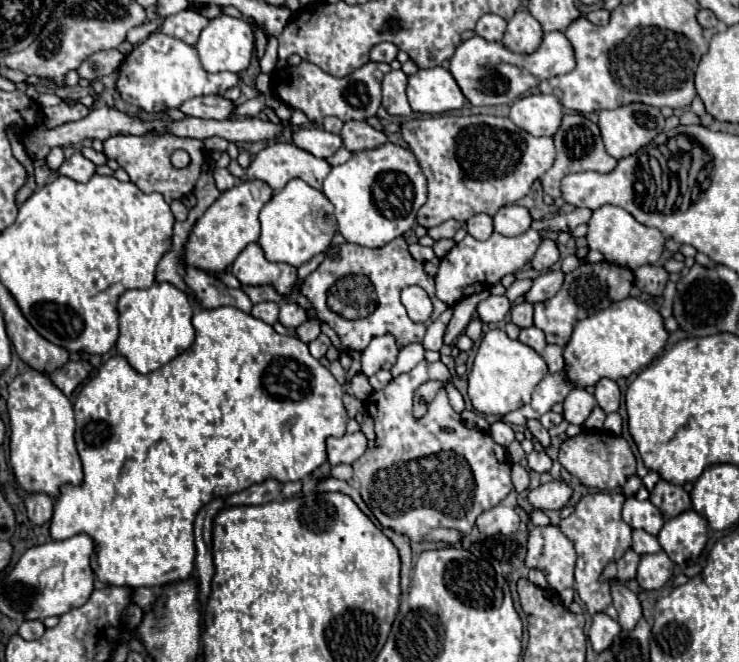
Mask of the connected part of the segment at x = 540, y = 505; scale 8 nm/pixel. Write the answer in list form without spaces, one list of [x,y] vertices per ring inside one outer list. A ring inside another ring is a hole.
[[[549,481],[549,483],[541,483],[535,489],[529,489],[527,499],[535,509],[541,509],[541,511],[555,509],[555,511],[559,511],[569,503],[571,493],[573,491],[563,481]]]

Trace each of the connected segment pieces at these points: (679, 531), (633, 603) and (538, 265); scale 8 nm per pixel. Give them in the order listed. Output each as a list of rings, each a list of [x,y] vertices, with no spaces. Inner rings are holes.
[[[689,509],[673,519],[667,519],[657,539],[673,563],[685,565],[701,555],[707,543],[707,521]]]
[[[615,583],[611,587],[611,595],[613,595],[613,607],[619,613],[619,625],[623,631],[631,631],[637,627],[639,619],[643,617],[641,611],[641,603],[637,599],[635,593],[631,593],[623,583]]]
[[[543,239],[541,247],[537,249],[537,253],[535,253],[533,259],[531,259],[531,265],[533,265],[535,271],[547,271],[547,269],[551,269],[557,261],[559,261],[559,251],[557,251],[555,241]]]

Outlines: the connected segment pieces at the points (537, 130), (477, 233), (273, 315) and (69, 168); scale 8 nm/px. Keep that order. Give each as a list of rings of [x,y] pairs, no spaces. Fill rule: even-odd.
[[[527,95],[511,105],[509,119],[535,137],[551,137],[561,125],[561,103],[555,95]]]
[[[477,213],[467,221],[467,233],[475,239],[487,239],[493,233],[493,219],[485,213]]]
[[[273,301],[257,303],[257,305],[253,305],[251,315],[261,319],[261,321],[265,321],[265,323],[269,323],[269,325],[273,325],[277,321],[277,315],[279,315],[279,305],[273,303]]]
[[[75,151],[69,159],[65,159],[61,163],[61,167],[57,169],[57,173],[65,175],[69,179],[75,179],[79,183],[85,183],[95,173],[95,165],[89,159],[85,159],[79,151]]]

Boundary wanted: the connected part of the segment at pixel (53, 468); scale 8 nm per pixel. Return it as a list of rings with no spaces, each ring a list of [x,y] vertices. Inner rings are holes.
[[[37,371],[17,375],[9,385],[7,411],[11,419],[9,463],[19,487],[25,493],[45,493],[55,499],[63,485],[83,485],[81,459],[73,439],[73,407],[47,375]]]

